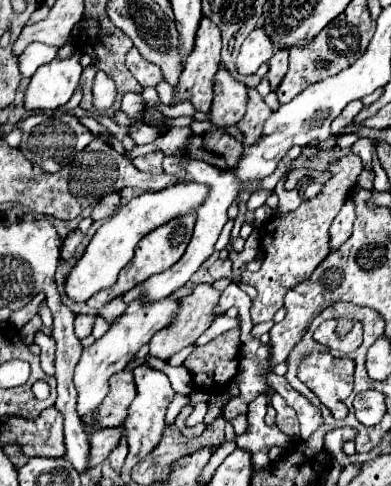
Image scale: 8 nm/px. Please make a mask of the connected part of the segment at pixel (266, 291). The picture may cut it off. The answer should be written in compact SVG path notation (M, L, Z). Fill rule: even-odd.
M348 154L336 162L330 162L328 172L332 174L330 180L322 186L322 190L314 198L304 198L296 210L280 214L278 218L270 218L260 228L260 246L264 250L262 268L258 272L242 274L242 280L258 290L256 300L252 300L254 324L268 322L276 314L276 310L280 310L286 288L292 288L298 282L306 280L314 272L314 268L330 254L330 242L328 242L330 224L340 212L342 204L352 196L356 180L362 172L362 160L356 154Z

